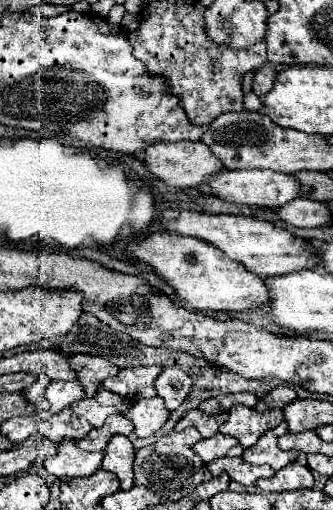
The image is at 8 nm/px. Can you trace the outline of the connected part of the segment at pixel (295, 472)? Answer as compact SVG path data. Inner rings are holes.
M299 461L289 463L287 467L279 469L271 479L259 479L257 487L265 493L283 493L283 491L295 491L295 489L311 489L313 487L313 475L309 467L305 467Z

